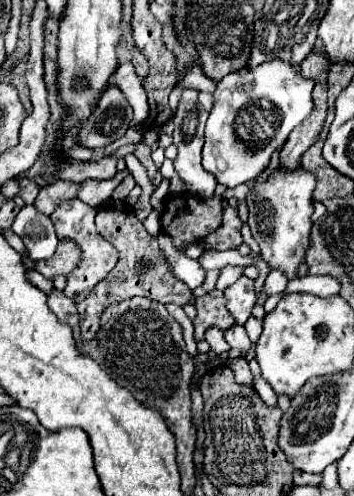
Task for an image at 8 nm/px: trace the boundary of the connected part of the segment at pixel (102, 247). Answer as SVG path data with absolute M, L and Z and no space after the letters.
M71 200L71 202L63 202L53 214L51 220L55 224L55 232L59 240L73 240L79 248L81 248L81 260L77 262L75 270L71 270L67 274L67 284L63 288L63 294L67 298L71 298L73 302L81 302L83 298L87 298L87 294L109 274L109 270L117 264L117 250L97 232L95 228L95 214L97 210L87 206L81 200Z

